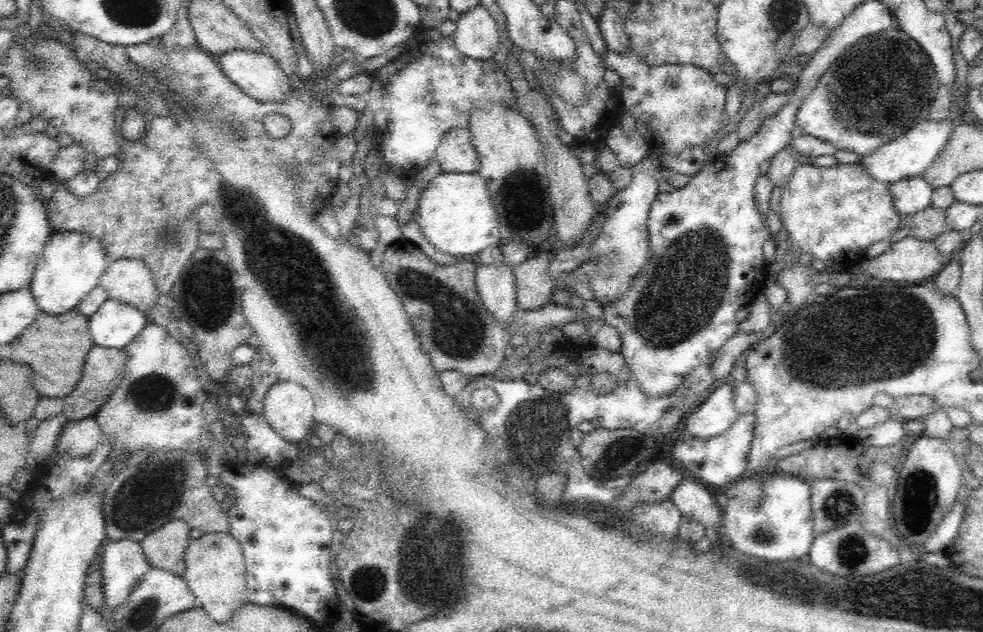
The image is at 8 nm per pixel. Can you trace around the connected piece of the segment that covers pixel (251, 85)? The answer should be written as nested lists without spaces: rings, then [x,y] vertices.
[[[242,49],[233,50],[217,56],[217,59],[222,72],[250,96],[250,98],[259,101],[278,102],[279,100],[286,99],[289,92],[293,90],[295,79],[286,76],[286,73],[277,65],[277,62],[265,52]]]

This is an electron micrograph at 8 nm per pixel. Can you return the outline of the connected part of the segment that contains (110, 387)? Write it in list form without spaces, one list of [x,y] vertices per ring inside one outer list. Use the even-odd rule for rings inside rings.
[[[95,345],[86,355],[80,382],[76,388],[63,398],[62,414],[67,420],[82,420],[94,417],[101,409],[102,404],[118,388],[126,366],[127,354],[124,349],[105,348]]]

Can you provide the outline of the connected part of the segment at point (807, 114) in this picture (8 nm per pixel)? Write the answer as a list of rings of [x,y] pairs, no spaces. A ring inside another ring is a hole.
[[[896,20],[884,34],[870,36],[868,40],[862,38],[852,44],[852,48],[841,54],[829,68],[796,113],[795,125],[803,135],[815,136],[834,144],[838,149],[856,152],[864,157],[870,156],[882,144],[902,136],[921,120],[929,118],[930,102],[934,100],[939,87],[934,65],[922,47],[897,25]]]

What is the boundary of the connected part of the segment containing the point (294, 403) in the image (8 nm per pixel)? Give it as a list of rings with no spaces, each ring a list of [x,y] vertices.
[[[278,381],[266,391],[262,415],[283,439],[296,443],[316,423],[314,409],[312,395],[305,388],[295,382]]]

